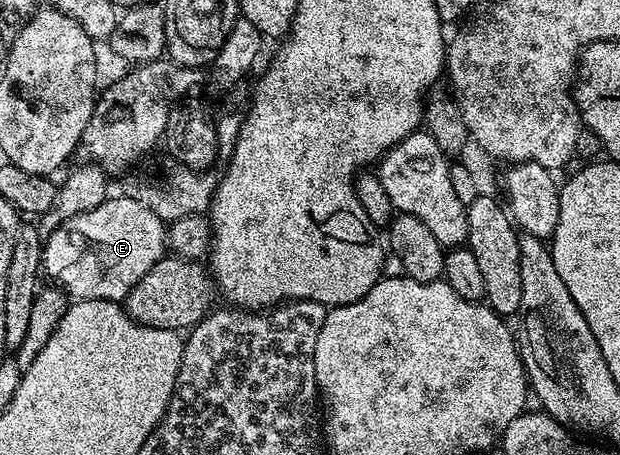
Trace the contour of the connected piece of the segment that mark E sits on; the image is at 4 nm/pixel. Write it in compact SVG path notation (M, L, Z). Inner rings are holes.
M130 196L107 197L96 208L78 213L57 223L42 244L40 266L43 275L52 279L67 295L76 300L123 301L140 280L165 256L168 248L168 228L141 199Z

